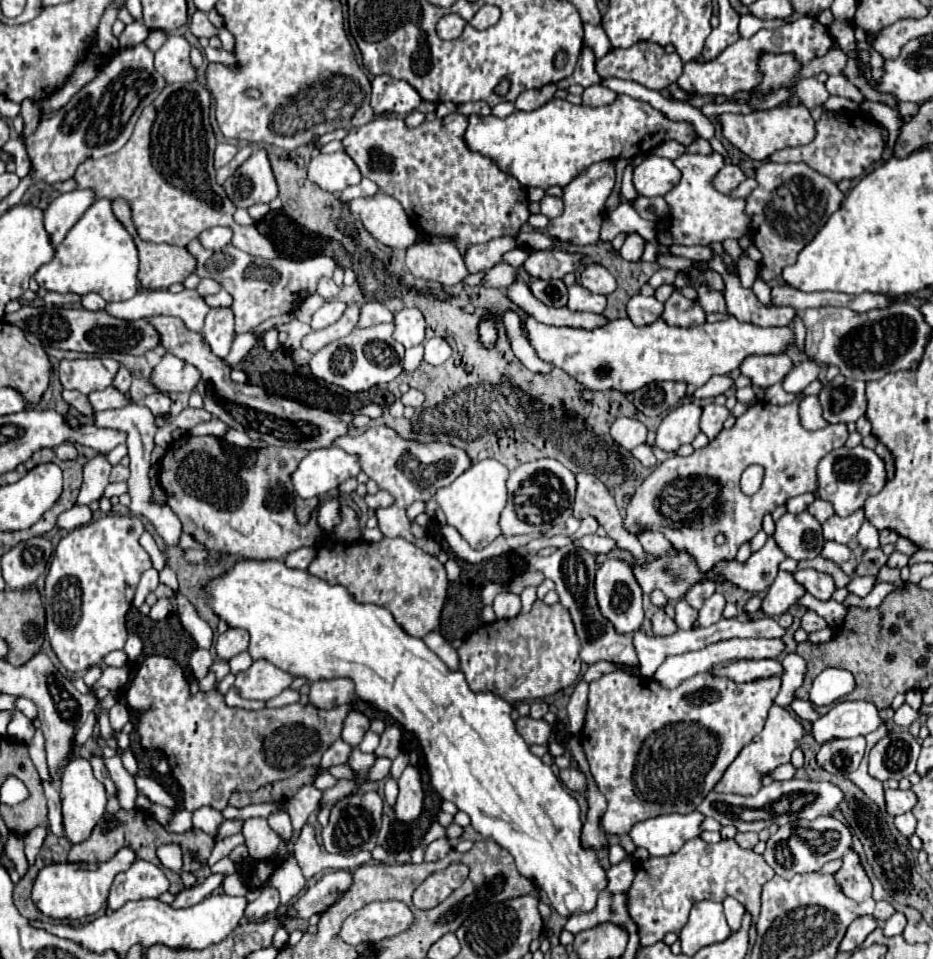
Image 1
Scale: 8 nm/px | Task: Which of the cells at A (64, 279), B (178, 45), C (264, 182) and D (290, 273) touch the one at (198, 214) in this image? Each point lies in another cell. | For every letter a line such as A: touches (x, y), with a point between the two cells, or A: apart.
A: touches (105, 197)
B: touches (181, 81)
C: touches (229, 197)
D: touches (253, 255)

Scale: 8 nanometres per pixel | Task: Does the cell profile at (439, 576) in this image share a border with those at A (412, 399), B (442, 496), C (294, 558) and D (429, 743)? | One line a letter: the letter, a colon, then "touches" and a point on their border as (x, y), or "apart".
A: apart
B: apart
C: touches (313, 559)
D: touches (365, 603)

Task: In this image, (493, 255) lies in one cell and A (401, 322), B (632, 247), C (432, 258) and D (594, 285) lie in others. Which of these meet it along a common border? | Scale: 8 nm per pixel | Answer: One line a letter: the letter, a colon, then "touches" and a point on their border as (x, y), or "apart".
A: apart
B: apart
C: touches (465, 264)
D: apart

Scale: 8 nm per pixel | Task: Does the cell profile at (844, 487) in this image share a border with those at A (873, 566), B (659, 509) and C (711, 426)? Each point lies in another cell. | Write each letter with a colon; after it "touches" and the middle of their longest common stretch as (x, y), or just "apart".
A: apart
B: touches (819, 461)
C: apart

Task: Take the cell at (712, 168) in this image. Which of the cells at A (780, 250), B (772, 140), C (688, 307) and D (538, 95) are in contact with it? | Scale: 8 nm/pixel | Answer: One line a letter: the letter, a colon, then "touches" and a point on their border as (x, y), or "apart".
A: touches (746, 214)
B: apart
C: apart
D: apart

